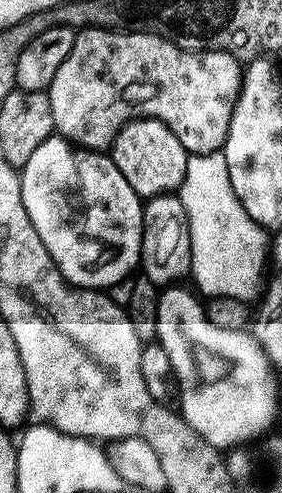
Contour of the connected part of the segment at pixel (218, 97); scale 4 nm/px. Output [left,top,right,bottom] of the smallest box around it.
[47,30,243,155]

